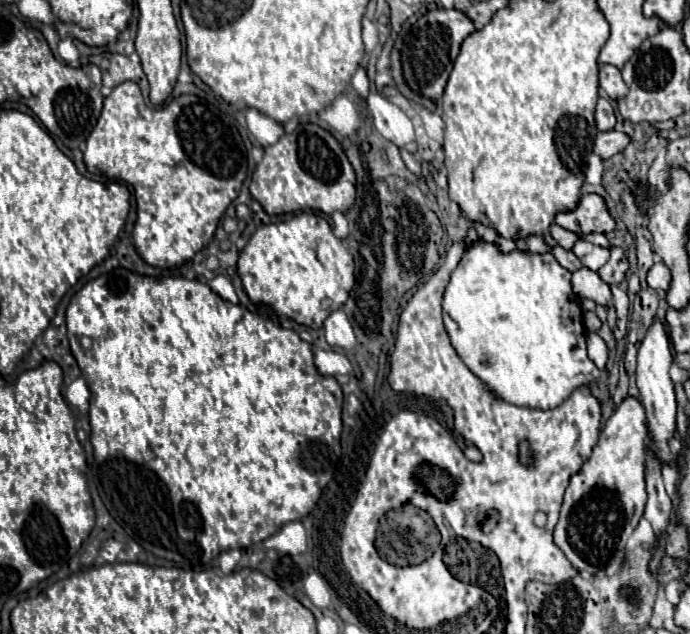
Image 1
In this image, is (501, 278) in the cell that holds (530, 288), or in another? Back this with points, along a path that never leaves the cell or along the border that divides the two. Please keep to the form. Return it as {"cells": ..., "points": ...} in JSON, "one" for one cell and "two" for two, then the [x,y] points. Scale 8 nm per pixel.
{"cells":"one","points":[[517,278]]}

